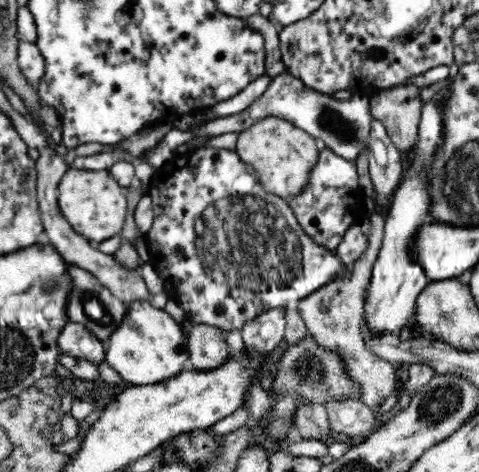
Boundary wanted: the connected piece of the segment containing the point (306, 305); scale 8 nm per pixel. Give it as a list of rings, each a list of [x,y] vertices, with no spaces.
[[[370,233],[367,251],[352,266],[344,266],[344,270],[336,276],[336,280],[328,282],[320,290],[295,303],[300,316],[306,323],[307,332],[314,337],[314,342],[328,351],[337,352],[344,363],[344,371],[352,381],[358,383],[360,400],[375,416],[375,425],[384,424],[383,412],[376,410],[380,402],[395,390],[395,374],[391,363],[372,354],[361,333],[361,322],[364,316],[364,300],[374,263],[382,248],[382,241],[376,240],[376,234]]]

